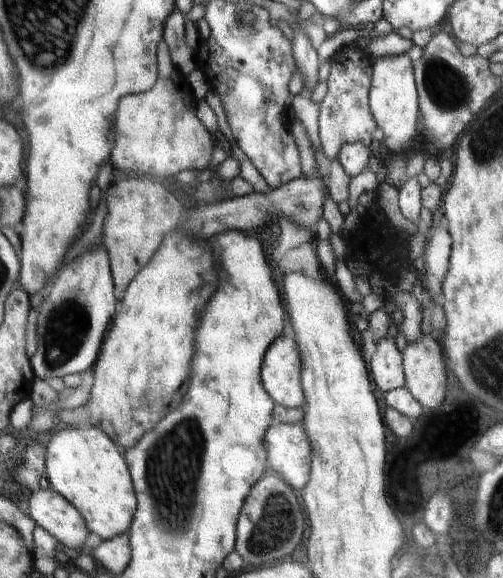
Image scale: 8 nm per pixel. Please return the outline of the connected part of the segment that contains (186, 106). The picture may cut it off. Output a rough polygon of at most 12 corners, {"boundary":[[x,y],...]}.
{"boundary":[[158,48],[150,92],[118,104],[118,170],[202,170],[212,136]]}

